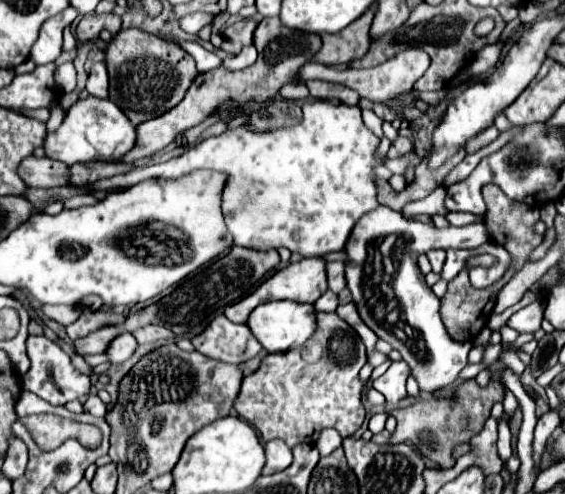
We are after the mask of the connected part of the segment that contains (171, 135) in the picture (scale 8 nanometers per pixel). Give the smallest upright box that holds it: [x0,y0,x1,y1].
[120,17,320,163]

